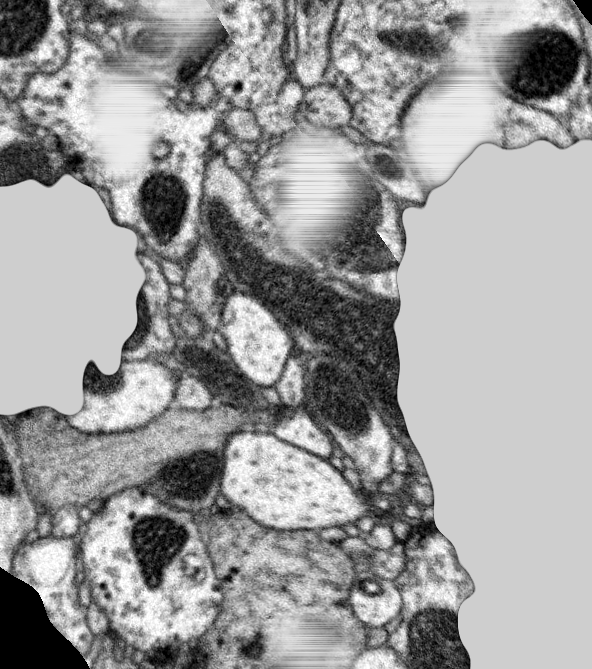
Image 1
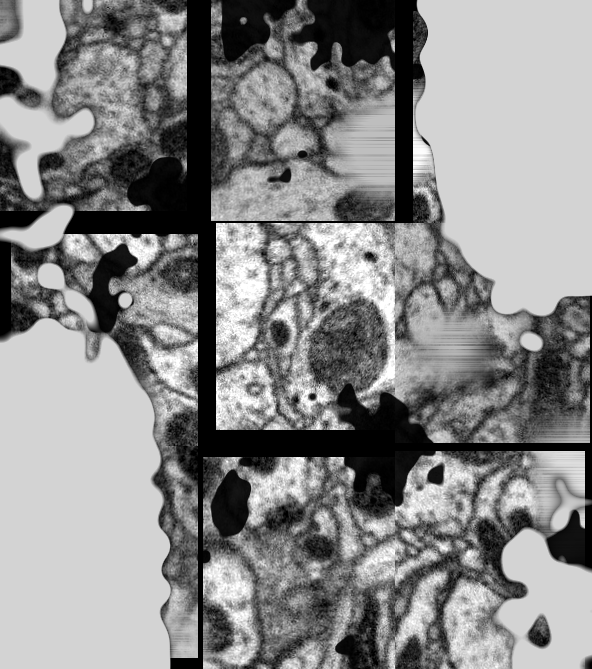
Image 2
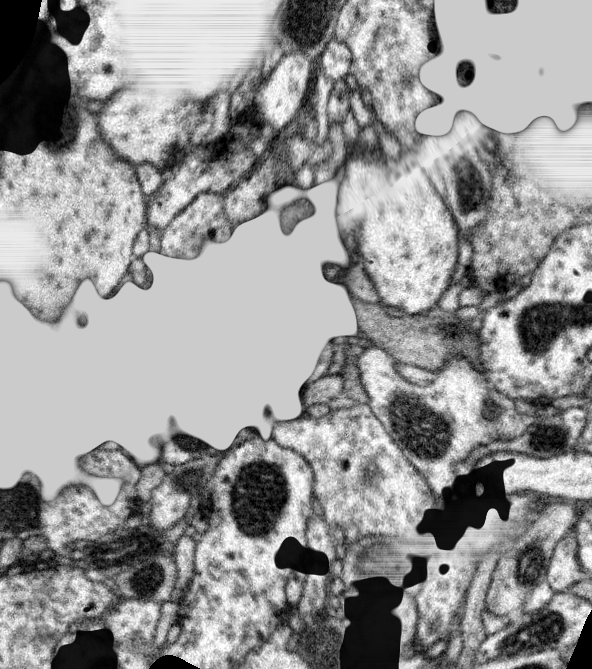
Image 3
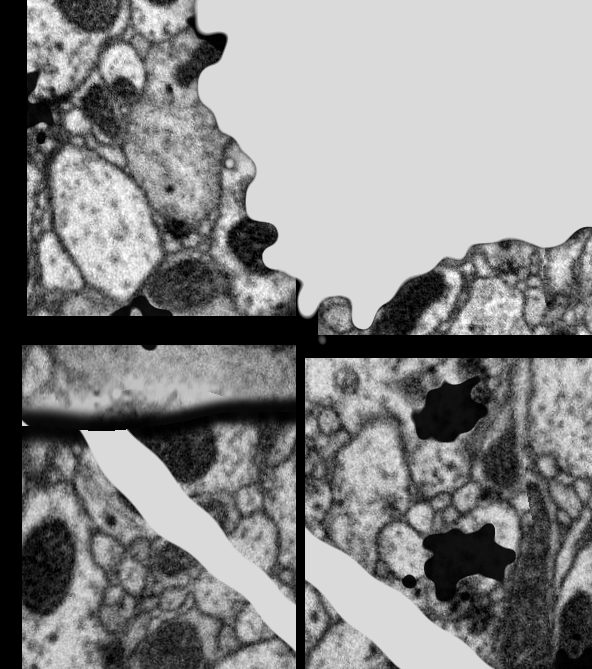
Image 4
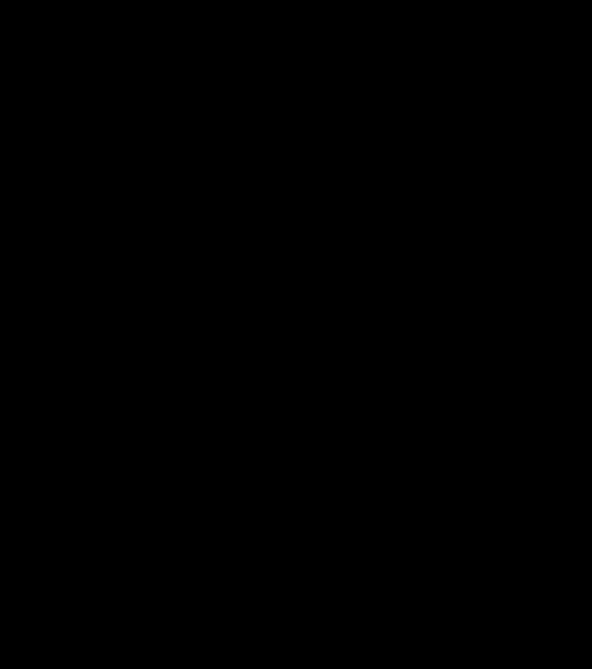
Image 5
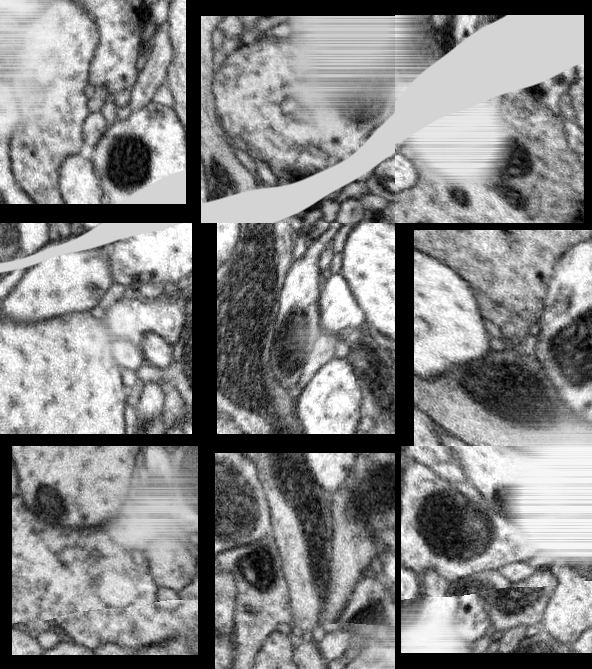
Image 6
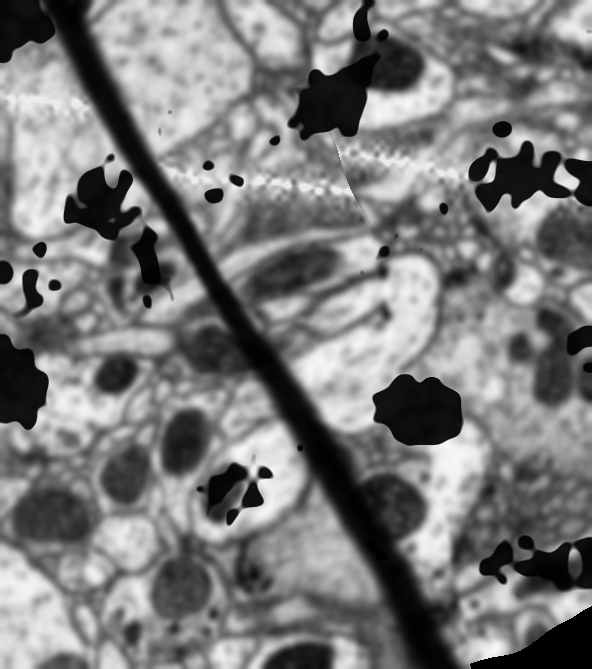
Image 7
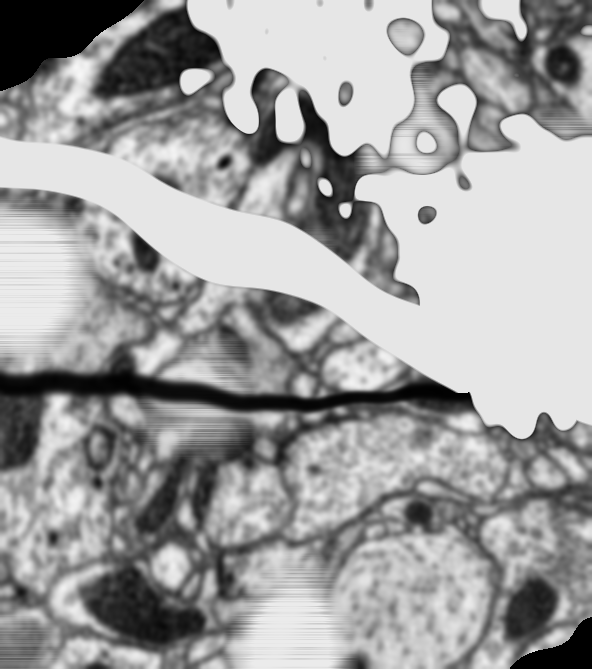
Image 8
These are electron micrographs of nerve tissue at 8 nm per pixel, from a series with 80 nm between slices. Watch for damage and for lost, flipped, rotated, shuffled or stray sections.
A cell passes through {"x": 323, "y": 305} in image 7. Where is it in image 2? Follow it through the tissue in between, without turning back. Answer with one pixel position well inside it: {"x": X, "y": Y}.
{"x": 77, "y": 247}

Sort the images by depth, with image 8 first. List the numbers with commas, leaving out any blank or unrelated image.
8, 3, 2, 4, 1, 6, 7

